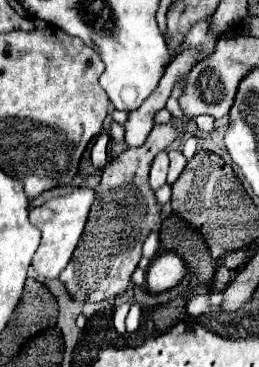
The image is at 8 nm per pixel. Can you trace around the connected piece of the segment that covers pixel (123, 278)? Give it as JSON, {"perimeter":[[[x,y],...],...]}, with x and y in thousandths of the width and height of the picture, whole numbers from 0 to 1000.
{"perimeter":[[[672,330],[595,341],[548,401],[471,411],[402,455],[394,488],[363,515],[371,553],[347,569],[309,662],[263,728],[224,755],[255,782],[270,815],[371,826],[486,798],[502,755],[548,706],[548,662],[579,640],[595,608],[618,597],[618,559],[571,499],[579,444],[680,379],[680,368],[687,357],[672,346]]]}

